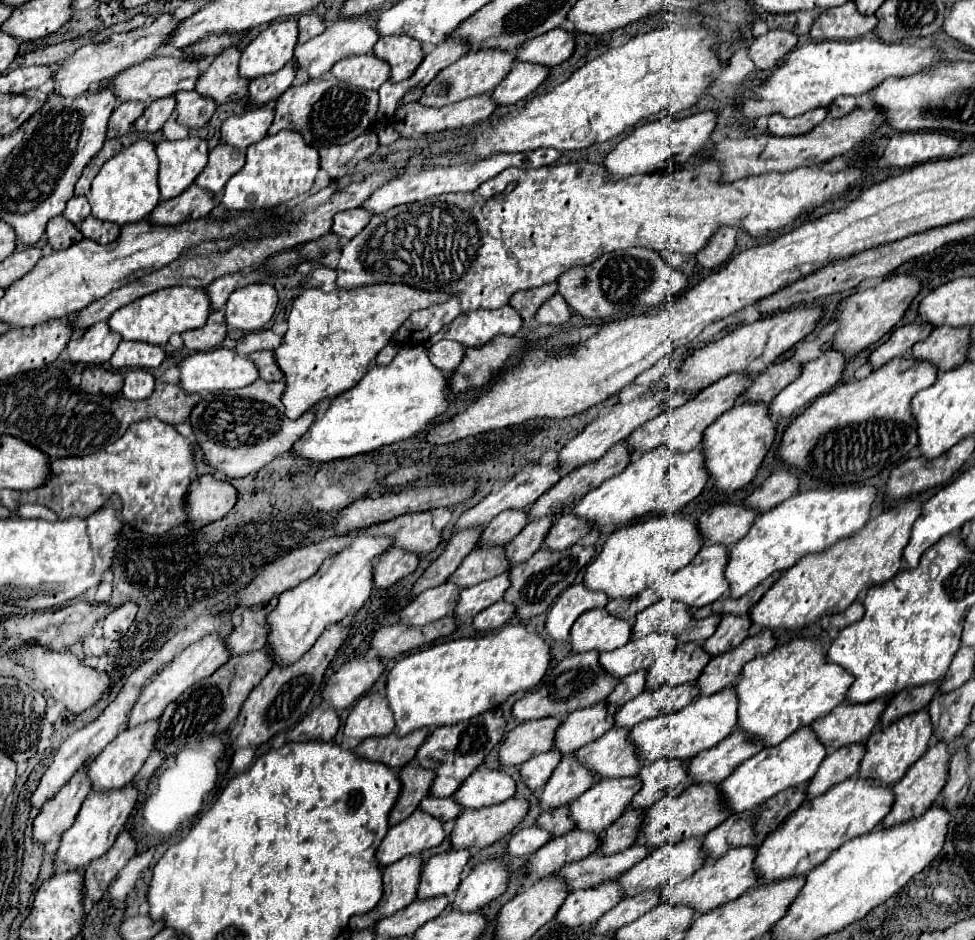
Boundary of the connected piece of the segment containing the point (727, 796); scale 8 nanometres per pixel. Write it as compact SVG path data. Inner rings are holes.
M800 728L800 732L794 732L792 736L788 736L788 740L784 740L784 744L780 744L780 748L762 748L756 756L752 756L748 762L744 760L744 764L740 764L722 784L722 796L724 796L724 806L730 812L744 812L744 810L752 810L756 806L760 806L764 800L772 798L774 794L790 788L790 786L800 786L804 782L808 782L820 762L826 758L826 748L824 744L820 744L816 740L816 736L812 736L812 728Z

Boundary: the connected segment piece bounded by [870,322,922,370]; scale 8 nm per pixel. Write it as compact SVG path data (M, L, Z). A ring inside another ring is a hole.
M912 322L912 324L904 324L904 326L896 328L892 332L892 336L870 354L872 368L876 370L876 368L884 366L886 362L890 362L892 358L910 352L910 348L920 340L920 336L922 336L922 324L920 322Z

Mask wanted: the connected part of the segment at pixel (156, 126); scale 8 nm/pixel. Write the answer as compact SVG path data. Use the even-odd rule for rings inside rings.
M168 96L164 100L154 100L146 106L144 114L136 120L134 130L140 134L148 134L148 132L156 132L162 128L162 124L170 118L170 114L176 108L176 98Z

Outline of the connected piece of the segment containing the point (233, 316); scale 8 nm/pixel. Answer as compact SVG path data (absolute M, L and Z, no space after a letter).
M248 284L230 294L226 302L226 322L232 328L254 332L262 330L278 306L272 284Z

